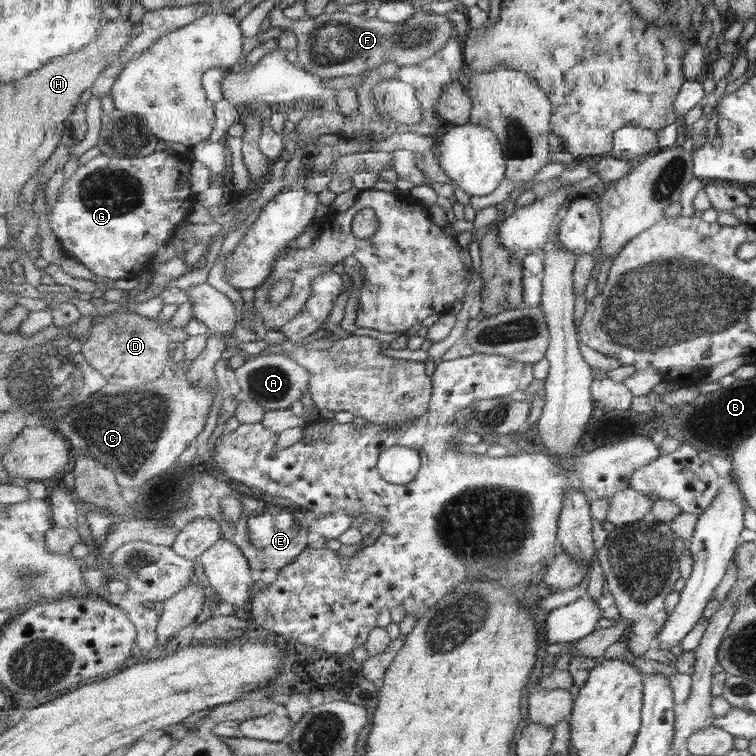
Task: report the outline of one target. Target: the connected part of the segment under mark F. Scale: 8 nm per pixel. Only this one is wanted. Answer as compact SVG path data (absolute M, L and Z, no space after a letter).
M278 5L268 14L271 26L290 30L295 34L298 42L298 65L321 79L353 76L389 61L398 66L417 65L425 58L439 53L456 34L456 28L447 18L447 14L439 15L426 9L419 9L403 24L387 22L378 16L365 18L339 10L295 21Z

